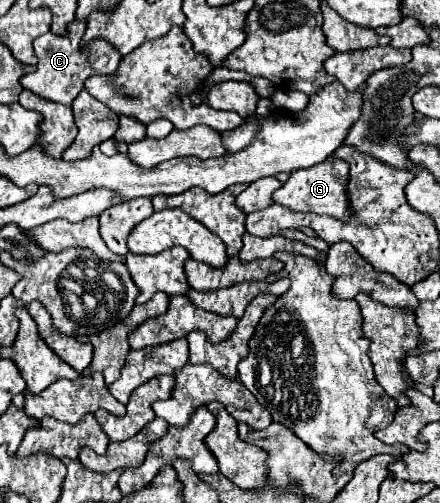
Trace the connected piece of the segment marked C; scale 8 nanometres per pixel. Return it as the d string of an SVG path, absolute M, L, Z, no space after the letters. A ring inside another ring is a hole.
M74 20L68 26L68 34L64 34L64 36L46 32L40 38L36 38L34 52L38 56L38 66L36 66L36 72L24 74L24 78L20 80L22 86L46 100L70 106L74 102L74 98L78 96L78 92L84 88L86 78L96 76L96 74L116 72L116 68L122 60L122 54L116 48L112 48L108 42L98 40L98 38L88 42L88 46L82 46L84 28L86 28L86 20Z

